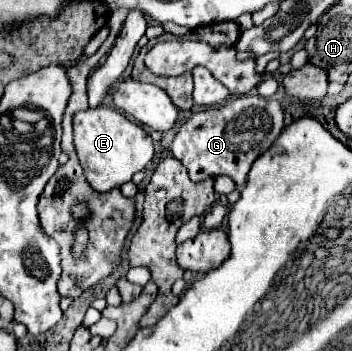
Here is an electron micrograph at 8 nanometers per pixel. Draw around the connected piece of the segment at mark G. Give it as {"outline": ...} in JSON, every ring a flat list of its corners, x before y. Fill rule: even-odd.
{"outline":[[260,95,228,97,222,105,196,109,196,113,182,123,172,141,172,155,184,163,192,181,228,175,242,187,252,163,272,147,282,129,284,113,276,99,264,99]]}

